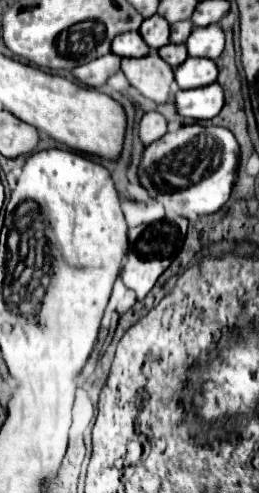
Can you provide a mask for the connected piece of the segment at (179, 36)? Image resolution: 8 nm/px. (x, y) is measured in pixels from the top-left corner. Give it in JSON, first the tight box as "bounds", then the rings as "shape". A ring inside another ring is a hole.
{"bounds":[170,19,194,43],"shape":[[[188,19],[188,21],[178,21],[172,25],[172,33],[170,33],[170,41],[172,43],[186,43],[186,39],[190,37],[194,29],[194,23]]]}

